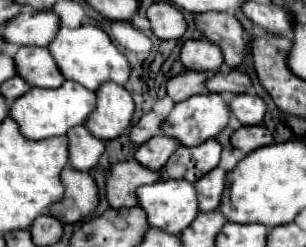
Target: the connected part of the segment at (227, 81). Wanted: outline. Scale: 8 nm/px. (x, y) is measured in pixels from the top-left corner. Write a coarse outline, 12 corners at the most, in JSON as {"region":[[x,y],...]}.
{"region":[[244,71],[210,75],[208,91],[238,93],[252,91]]}

